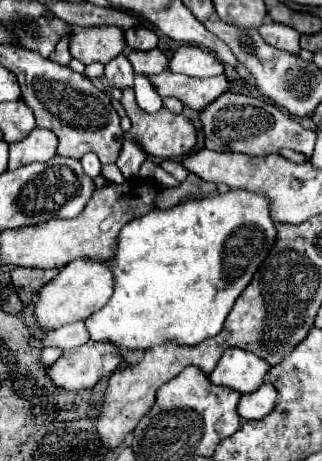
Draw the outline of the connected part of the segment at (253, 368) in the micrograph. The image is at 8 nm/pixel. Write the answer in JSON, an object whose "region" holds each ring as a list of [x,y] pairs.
{"region":[[[228,348],[210,374],[210,380],[216,386],[226,386],[246,394],[260,388],[268,370],[270,366],[260,356],[242,348]]]}

